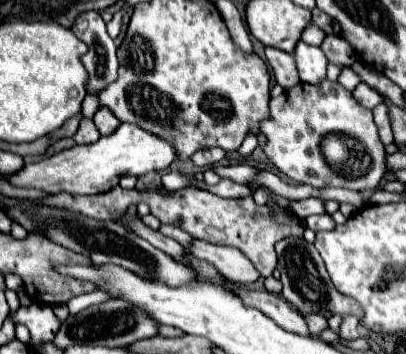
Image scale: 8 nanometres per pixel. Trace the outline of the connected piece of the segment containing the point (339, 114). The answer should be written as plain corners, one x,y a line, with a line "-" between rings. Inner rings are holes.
323,80
323,86
303,86
303,82
291,90
285,90
279,98
269,100
269,116
259,122
261,134
267,138
265,154
275,164
279,172
289,176
297,184
309,184
315,188
347,188
347,190
373,190
379,186
383,174
385,174
385,150
379,142
377,128
373,122
371,110
363,110
351,94
339,84
339,82
327,82
-
325,136
337,136
341,138
349,148
349,158
343,164
329,164
325,156
321,154
321,140

